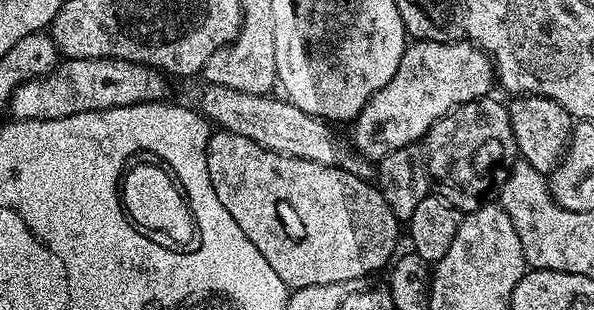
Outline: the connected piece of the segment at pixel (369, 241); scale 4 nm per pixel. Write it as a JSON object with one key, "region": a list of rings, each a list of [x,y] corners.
{"region":[[[222,130],[212,131],[207,142],[207,165],[217,202],[233,214],[233,222],[241,226],[243,236],[261,250],[265,262],[277,270],[277,278],[281,278],[288,289],[356,282],[392,263],[395,243],[399,236],[401,240],[401,222],[371,180],[362,180],[340,167],[277,154],[241,134]]]}

